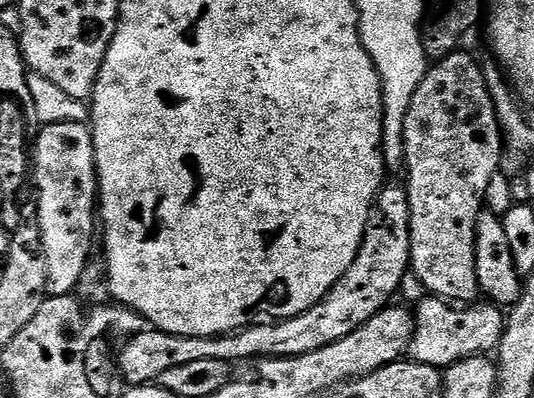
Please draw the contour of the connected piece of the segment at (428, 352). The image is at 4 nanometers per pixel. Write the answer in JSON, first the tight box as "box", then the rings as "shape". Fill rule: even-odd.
{"box":[411,297,505,369],"shape":[[[425,297],[414,307],[411,362],[447,369],[463,359],[472,359],[476,355],[487,356],[499,348],[505,318],[501,308],[484,301],[475,305],[457,305],[447,299]]]}

